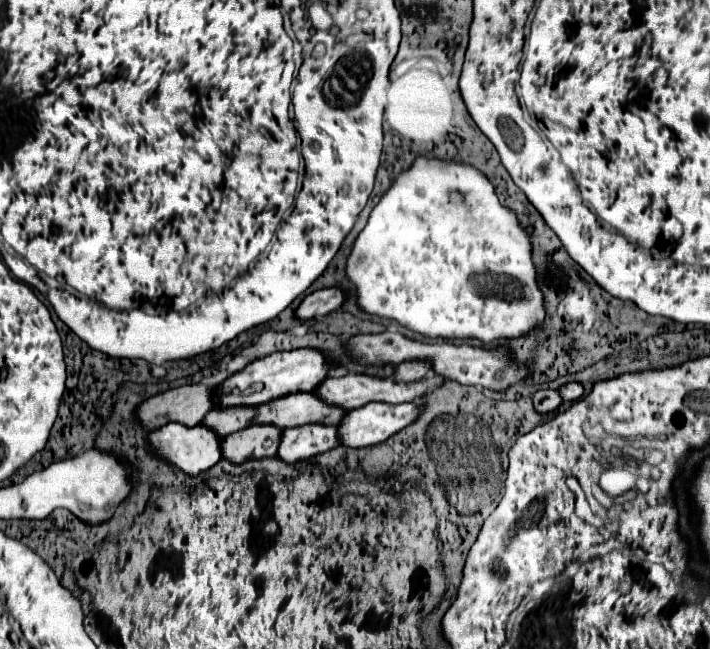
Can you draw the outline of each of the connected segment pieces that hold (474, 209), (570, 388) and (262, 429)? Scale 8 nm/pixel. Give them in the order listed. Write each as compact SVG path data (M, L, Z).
M416 158L412 168L398 174L394 184L390 186L390 190L382 196L378 206L372 210L366 228L358 234L354 248L352 248L352 254L348 256L348 262L346 262L346 274L354 282L356 294L358 294L358 304L366 312L376 314L376 316L384 316L384 318L396 318L406 328L420 332L428 338L466 338L466 336L472 336L472 338L478 338L482 342L492 342L492 340L500 340L500 338L518 338L518 336L530 332L532 328L536 328L538 324L542 324L542 318L544 318L542 292L536 284L536 270L534 270L534 262L532 262L532 246L528 240L528 232L520 228L514 212L500 206L496 192L494 192L492 184L488 182L488 178L484 178L484 174L480 174L476 168L464 166L458 162L438 162L438 160Z
M570 382L560 388L560 394L564 400L578 400L584 394L584 386L580 382Z
M254 424L234 434L228 434L222 442L224 458L230 462L246 462L250 458L276 456L282 432L282 428L272 424Z

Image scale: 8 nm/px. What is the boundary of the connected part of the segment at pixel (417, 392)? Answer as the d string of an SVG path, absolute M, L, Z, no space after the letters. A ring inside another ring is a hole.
M346 374L342 378L326 378L318 388L318 396L324 398L330 404L336 406L344 406L346 410L354 410L360 408L368 402L388 402L388 404L400 404L400 402L414 402L416 398L426 396L430 390L442 386L446 380L440 378L440 374L428 374L426 378L418 380L418 382L394 382L394 378L378 378L378 376L366 376L366 374Z

